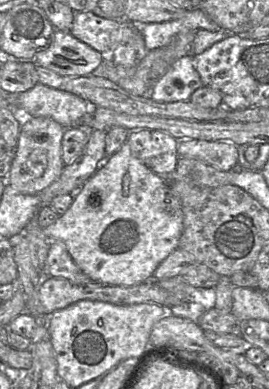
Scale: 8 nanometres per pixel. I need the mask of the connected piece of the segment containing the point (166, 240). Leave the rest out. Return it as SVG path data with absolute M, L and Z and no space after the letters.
M126 142L117 152L110 156L105 166L99 168L95 174L72 195L74 197L74 202L66 213L61 215L54 224L43 230L45 236L50 241L61 241L66 245L66 248L77 266L89 276L93 282L112 286L134 286L149 281L153 279L153 274L158 265L179 247L180 238L183 232L183 212L179 198L173 194L168 180L164 176L150 170L149 167L137 159Z

